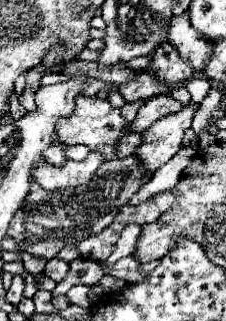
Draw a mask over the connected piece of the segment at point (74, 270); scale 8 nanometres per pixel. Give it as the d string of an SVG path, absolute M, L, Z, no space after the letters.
M74 259L70 263L68 275L56 285L56 289L52 291L52 295L66 295L70 287L74 285L96 285L104 276L102 267L99 262L89 259Z

